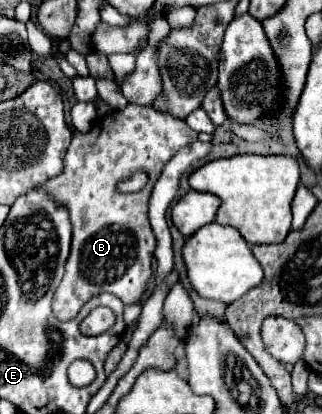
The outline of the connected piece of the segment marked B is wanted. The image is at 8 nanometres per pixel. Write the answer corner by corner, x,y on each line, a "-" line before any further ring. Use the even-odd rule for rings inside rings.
126,105
126,109
110,111
108,115
104,115
104,119
98,119
90,131
74,133
68,153
64,157
64,171
40,187
50,191
54,199
70,211
72,221
72,249
66,263
64,279
56,289
52,303
54,315
60,321
70,321
74,313
78,313
92,297
100,293
114,293
126,305
142,301
148,279
152,275
152,257
156,249
156,237
148,223
148,199
168,159
172,159
176,151
188,147
196,139
198,133
192,131
184,121
178,121
170,115
160,115
158,111
140,105
-
138,169
144,169
150,175
148,185
138,193
120,193
116,189
116,183
130,177

